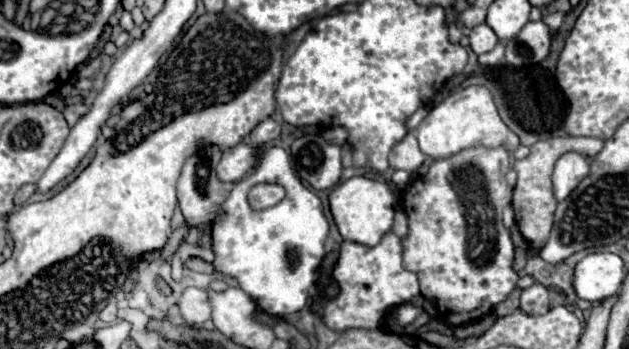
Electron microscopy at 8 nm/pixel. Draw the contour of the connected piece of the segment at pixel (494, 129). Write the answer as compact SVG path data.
M469 86L469 88L463 88L463 90L447 96L417 126L417 140L419 140L421 150L435 160L449 158L449 156L453 156L465 148L473 148L473 146L485 146L485 148L505 146L509 152L515 152L521 146L517 134L513 134L501 120L499 112L495 108L493 96L485 86Z

